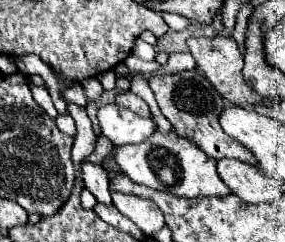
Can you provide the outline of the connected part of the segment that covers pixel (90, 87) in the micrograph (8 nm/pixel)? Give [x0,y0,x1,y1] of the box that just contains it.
[80,77,103,101]

